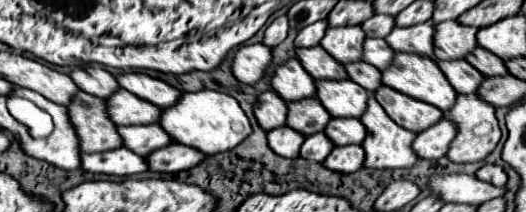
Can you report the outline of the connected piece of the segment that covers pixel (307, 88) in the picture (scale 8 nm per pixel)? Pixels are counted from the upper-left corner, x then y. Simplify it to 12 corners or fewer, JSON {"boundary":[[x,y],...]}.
{"boundary":[[296,58],[280,64],[270,80],[286,102],[316,96],[312,76]]}

